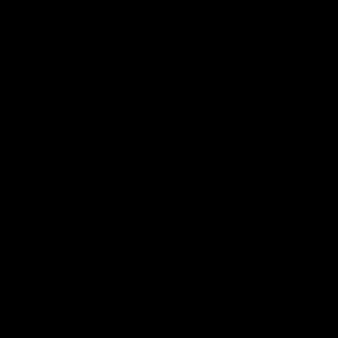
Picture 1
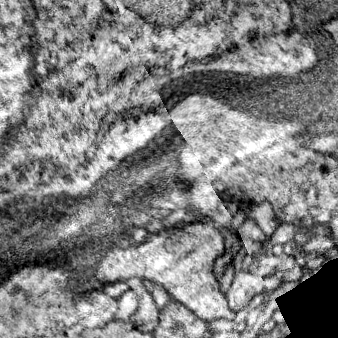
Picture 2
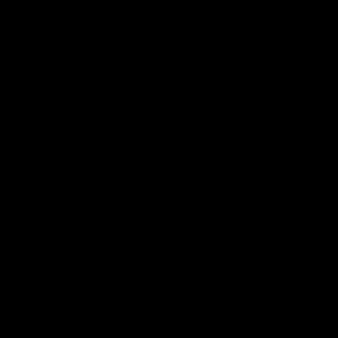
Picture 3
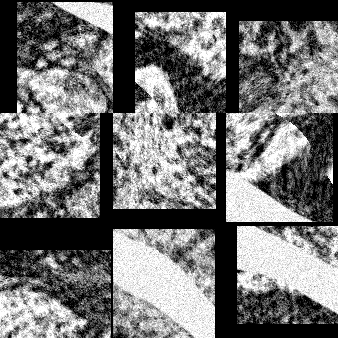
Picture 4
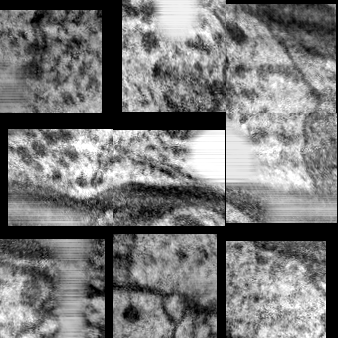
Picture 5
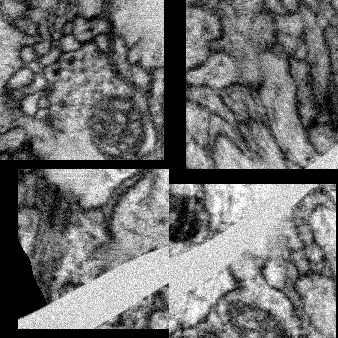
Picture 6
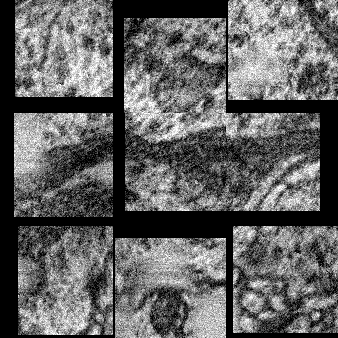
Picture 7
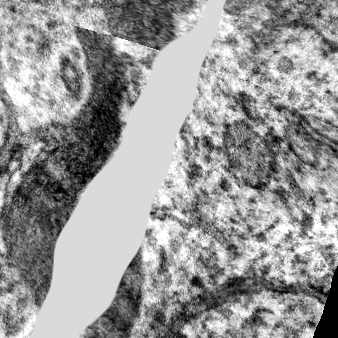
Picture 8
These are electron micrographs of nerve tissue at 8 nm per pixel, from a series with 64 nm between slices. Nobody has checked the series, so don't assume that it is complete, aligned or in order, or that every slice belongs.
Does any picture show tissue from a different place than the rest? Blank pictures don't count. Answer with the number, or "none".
6

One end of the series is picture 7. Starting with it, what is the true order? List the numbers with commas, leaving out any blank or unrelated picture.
7, 8, 5, 4, 2

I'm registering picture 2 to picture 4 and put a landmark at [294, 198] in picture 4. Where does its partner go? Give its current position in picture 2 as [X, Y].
[128, 169]

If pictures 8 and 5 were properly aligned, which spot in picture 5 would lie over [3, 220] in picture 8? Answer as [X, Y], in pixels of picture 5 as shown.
[30, 247]

